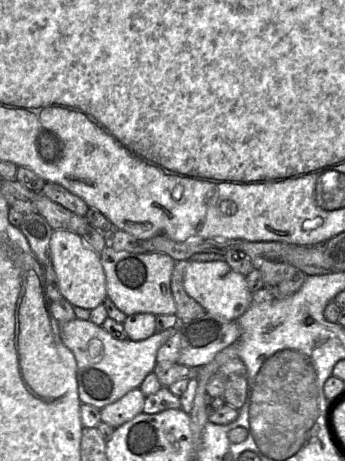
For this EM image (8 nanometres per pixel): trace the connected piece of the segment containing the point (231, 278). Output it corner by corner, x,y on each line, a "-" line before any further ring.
189,259
184,273
185,291
206,311
229,321
236,321
252,304
253,293
244,275
234,271
226,261
195,261

